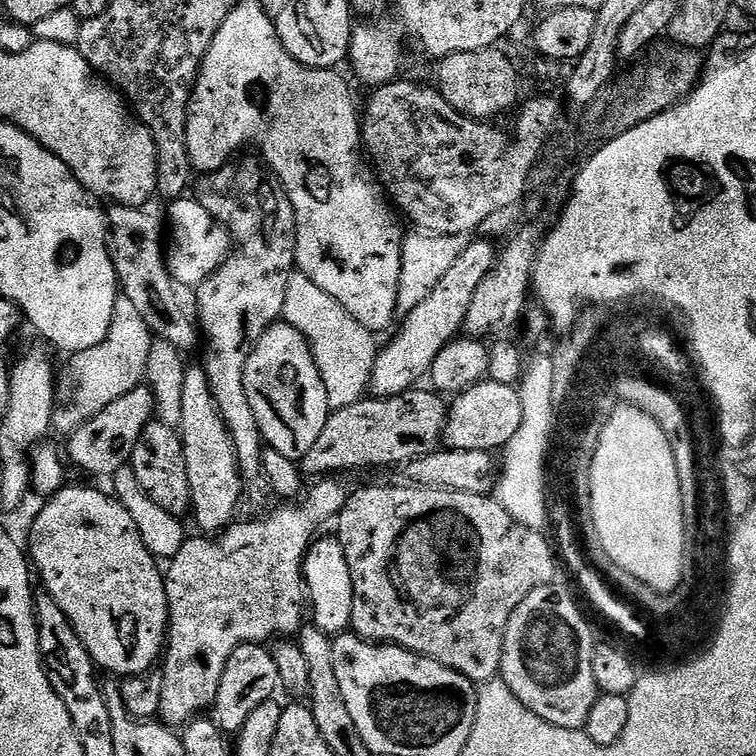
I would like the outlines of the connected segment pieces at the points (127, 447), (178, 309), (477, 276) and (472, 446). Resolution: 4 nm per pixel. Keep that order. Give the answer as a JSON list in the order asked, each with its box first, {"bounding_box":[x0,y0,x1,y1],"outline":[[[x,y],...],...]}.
[{"bounding_box":[67,386,156,478],"outline":[[[141,386],[130,390],[130,394],[122,394],[118,402],[110,402],[110,406],[106,406],[101,413],[94,414],[67,437],[67,459],[72,459],[82,471],[89,472],[92,476],[111,478],[120,467],[131,461],[134,446],[144,427],[152,423],[155,412],[156,400],[151,388]]]},{"bounding_box":[106,204,198,354],"outline":[[[112,204],[109,209],[106,212],[106,239],[119,291],[130,298],[131,304],[138,309],[138,314],[142,314],[153,337],[170,342],[170,346],[174,346],[182,354],[189,354],[196,348],[198,328],[193,317],[184,313],[178,285],[168,272],[166,236],[162,231],[161,221],[159,224],[150,213],[144,212],[148,210],[143,207]]]},{"bounding_box":[370,239,497,397],"outline":[[[473,239],[466,250],[458,254],[454,266],[446,270],[442,282],[438,282],[438,286],[434,286],[434,290],[430,290],[430,294],[426,294],[426,298],[422,298],[422,302],[418,302],[414,310],[403,317],[404,325],[395,329],[396,337],[377,351],[370,385],[373,397],[397,396],[408,392],[427,377],[434,358],[438,358],[438,350],[461,335],[466,310],[470,310],[470,302],[482,278],[490,274],[497,251],[497,245],[492,245],[490,241]]]},{"bounding_box":[443,378,524,453],"outline":[[[485,378],[480,383],[459,393],[453,400],[456,401],[451,401],[448,410],[443,443],[454,450],[482,450],[495,453],[497,450],[503,450],[510,442],[510,438],[514,438],[514,434],[518,434],[518,426],[522,426],[522,414],[524,413],[522,398],[519,391],[511,384],[499,384]]]}]

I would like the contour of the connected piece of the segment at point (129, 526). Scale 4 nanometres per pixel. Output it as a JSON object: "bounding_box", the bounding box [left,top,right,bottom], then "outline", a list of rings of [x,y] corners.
{"bounding_box":[26,486,168,678],"outline":[[[65,486],[47,497],[44,509],[32,524],[26,552],[35,575],[44,583],[43,591],[70,618],[70,626],[82,638],[97,669],[113,672],[116,678],[140,676],[161,659],[166,648],[168,599],[164,589],[164,572],[156,557],[143,544],[134,519],[115,496],[96,488]]]}

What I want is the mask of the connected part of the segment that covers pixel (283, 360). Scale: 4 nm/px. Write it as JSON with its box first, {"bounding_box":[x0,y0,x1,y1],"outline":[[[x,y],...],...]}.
{"bounding_box":[246,322,330,462],"outline":[[[283,322],[271,324],[266,334],[258,338],[246,362],[246,395],[250,398],[254,418],[258,418],[265,445],[295,462],[304,457],[310,446],[314,446],[318,434],[322,434],[322,426],[326,426],[328,421],[330,409],[326,398],[326,386],[322,386],[322,374],[312,357],[312,347],[308,345],[308,339],[301,332]]]}

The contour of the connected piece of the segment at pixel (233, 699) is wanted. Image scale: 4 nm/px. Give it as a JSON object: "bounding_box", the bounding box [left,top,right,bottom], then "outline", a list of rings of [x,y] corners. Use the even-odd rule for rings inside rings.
{"bounding_box":[210,644,280,734],"outline":[[[243,644],[230,654],[226,662],[226,670],[222,670],[222,682],[218,686],[216,703],[210,712],[216,725],[225,734],[235,734],[242,730],[246,718],[254,714],[255,708],[262,706],[262,702],[273,699],[280,688],[278,666],[274,666],[271,651],[264,644]]]}

